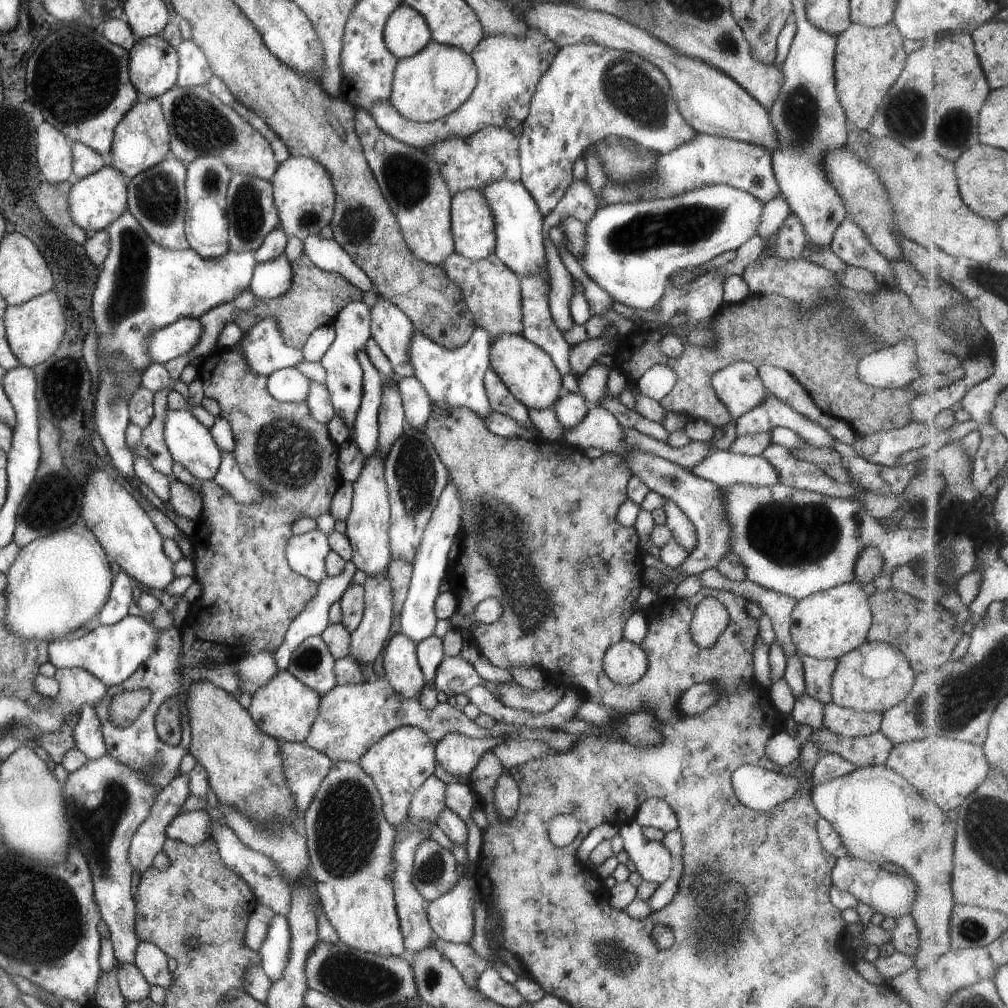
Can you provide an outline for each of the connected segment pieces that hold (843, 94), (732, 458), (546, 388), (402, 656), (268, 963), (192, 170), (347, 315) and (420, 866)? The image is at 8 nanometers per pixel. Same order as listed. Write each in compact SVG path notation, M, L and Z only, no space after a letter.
M850 22L845 32L837 35L833 56L834 87L849 126L863 130L871 124L881 98L899 76L909 49L892 22L875 27Z
M729 450L713 452L709 458L691 467L691 472L719 487L731 483L747 483L758 487L779 483L777 472L769 468L767 460L761 455L743 456Z
M501 334L495 340L489 342L489 368L495 370L495 374L501 378L501 382L511 394L527 408L548 408L557 400L557 396L563 391L561 387L561 374L549 355L543 352L536 344L529 342L524 336L520 334Z
M398 631L383 649L384 677L391 688L403 698L417 699L417 692L423 688L425 679L409 639Z
M275 915L269 920L261 946L258 948L261 969L270 983L281 977L281 972L289 960L289 924L285 915Z
M200 156L186 165L184 235L188 248L201 258L219 258L229 250L225 192L231 175L231 170L213 156Z
M361 301L351 302L347 307L344 307L341 310L339 321L335 323L336 335L333 342L319 360L323 370L325 370L325 388L329 393L334 414L337 414L345 422L347 430L350 431L359 400L361 400L361 368L357 364L355 352L361 350L365 340L370 337L369 322L369 307Z
M425 839L415 848L413 864L410 868L411 884L418 894L428 903L434 898L449 892L459 875L451 851L443 850L440 844Z

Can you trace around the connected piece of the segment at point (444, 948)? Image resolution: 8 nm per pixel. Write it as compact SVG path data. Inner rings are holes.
M437 937L430 942L433 948L437 948L462 976L467 988L475 992L479 974L489 966L489 960L483 960L468 944L447 942Z

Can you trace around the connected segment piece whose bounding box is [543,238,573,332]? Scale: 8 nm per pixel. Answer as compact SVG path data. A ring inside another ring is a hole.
M545 238L543 244L545 245L545 258L550 279L547 300L551 318L561 332L567 332L573 326L569 310L573 280L571 280L571 274L561 263L561 258L559 258L554 244L548 238Z

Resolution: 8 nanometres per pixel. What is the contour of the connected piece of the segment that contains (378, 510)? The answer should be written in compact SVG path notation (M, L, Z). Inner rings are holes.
M377 450L362 462L361 472L352 483L353 496L349 516L345 521L345 538L352 550L352 561L356 570L366 576L385 576L387 566L391 562L389 552L389 505L384 480L383 463L385 460L377 454Z

